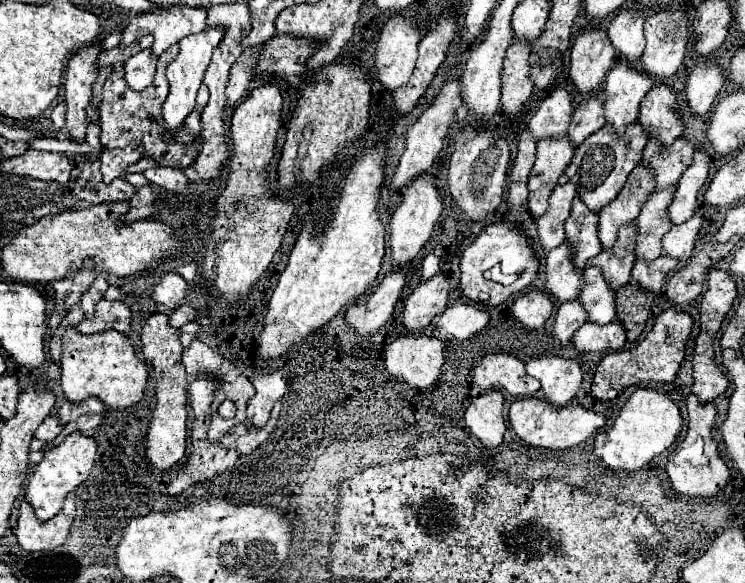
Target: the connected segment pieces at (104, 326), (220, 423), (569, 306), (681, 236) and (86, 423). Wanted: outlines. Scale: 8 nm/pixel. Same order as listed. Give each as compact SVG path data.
M102 299L96 305L96 315L92 319L84 319L76 329L84 335L104 333L104 331L128 333L130 323L132 323L132 309L126 303Z
M214 413L214 417L212 417L212 427L210 427L210 431L208 431L208 439L210 439L210 441L222 439L222 435L226 435L232 425L236 425L236 419L222 419L222 417L218 417L218 413Z
M580 299L566 301L560 305L554 321L554 339L560 343L566 343L572 339L572 335L588 321L588 313L580 305Z
M694 213L688 221L674 225L662 239L662 253L676 257L680 261L690 259L700 227L702 227L702 215L698 213Z
M90 413L90 415L84 415L84 417L80 417L78 421L74 421L74 423L68 423L66 427L64 427L64 431L56 437L56 441L50 445L50 447L54 447L54 445L58 445L58 443L62 443L70 433L74 433L74 431L80 431L80 433L88 433L88 431L92 431L92 429L96 429L100 423L102 423L102 419L104 419L104 413Z

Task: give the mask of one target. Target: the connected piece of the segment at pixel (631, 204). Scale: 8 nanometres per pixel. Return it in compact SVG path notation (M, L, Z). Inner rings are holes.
M640 163L630 173L624 189L618 193L618 197L600 209L600 223L598 223L598 237L604 245L604 249L612 247L618 235L618 229L630 221L634 221L640 215L642 203L648 199L650 191L654 191L656 179L654 171L648 169L648 165Z

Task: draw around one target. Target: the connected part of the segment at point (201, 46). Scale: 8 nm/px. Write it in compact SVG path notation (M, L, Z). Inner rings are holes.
M216 25L216 27L206 27L204 31L200 33L194 33L194 35L188 35L184 37L178 45L180 45L180 53L178 57L174 59L174 63L168 65L166 69L166 79L170 83L170 93L164 101L164 107L162 107L162 115L164 115L164 123L166 123L166 129L168 131L176 131L184 119L194 111L196 107L196 93L202 85L202 79L204 79L204 71L206 67L210 65L210 57L212 57L212 51L216 49L216 45L222 41L224 37L224 27L222 25Z

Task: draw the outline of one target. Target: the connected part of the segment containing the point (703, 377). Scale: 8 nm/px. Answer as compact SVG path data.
M694 365L694 387L692 393L700 397L702 403L714 401L728 387L726 375L718 369L718 365Z

